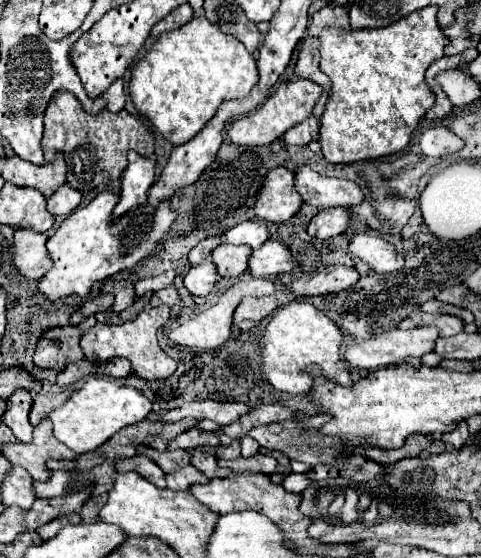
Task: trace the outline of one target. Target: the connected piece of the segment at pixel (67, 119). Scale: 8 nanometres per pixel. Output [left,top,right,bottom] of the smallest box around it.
[42,93,154,191]

